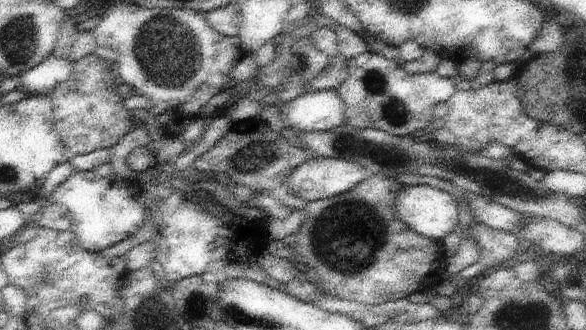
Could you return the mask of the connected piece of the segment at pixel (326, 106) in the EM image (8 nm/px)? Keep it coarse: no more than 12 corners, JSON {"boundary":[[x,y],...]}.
{"boundary":[[309,90],[280,109],[296,131],[347,122],[335,90]]}

